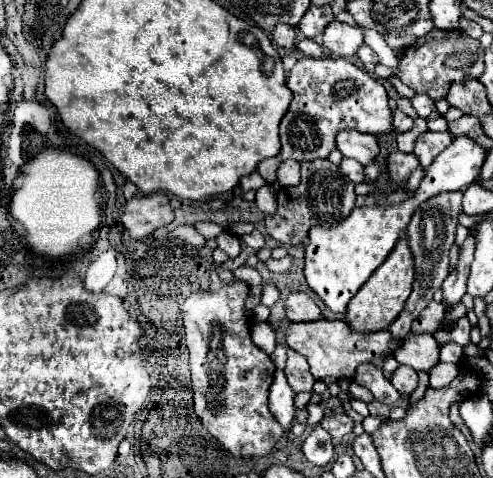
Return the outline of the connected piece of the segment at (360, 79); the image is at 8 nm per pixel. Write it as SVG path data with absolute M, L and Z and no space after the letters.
M302 57L292 67L286 85L290 87L294 99L280 121L282 149L276 157L260 161L256 167L258 173L266 179L266 183L276 181L276 169L288 157L296 161L326 159L328 153L336 147L334 137L338 131L356 129L362 133L382 135L386 131L386 119L392 117L384 85L368 71L352 65L348 59Z

